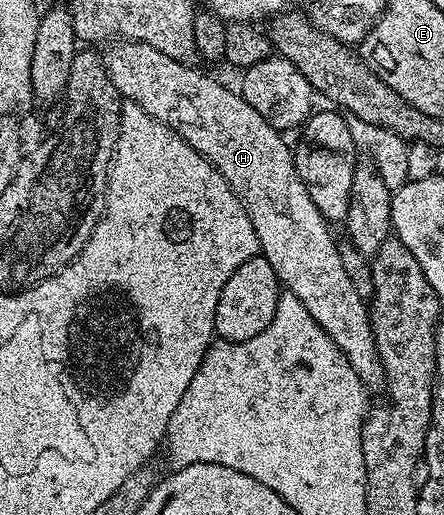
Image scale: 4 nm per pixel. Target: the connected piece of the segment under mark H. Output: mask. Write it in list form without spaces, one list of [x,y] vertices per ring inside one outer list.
[[[119,39],[107,47],[103,62],[120,98],[133,102],[181,135],[222,175],[245,207],[245,215],[249,215],[249,223],[257,231],[260,254],[273,267],[280,286],[305,303],[305,311],[337,343],[364,387],[382,390],[387,383],[385,367],[381,355],[377,355],[368,302],[345,272],[339,245],[331,238],[332,226],[311,202],[295,170],[292,146],[283,142],[284,134],[257,115],[236,90],[234,93],[206,77],[195,65],[177,63],[177,59],[161,55],[149,43]]]

